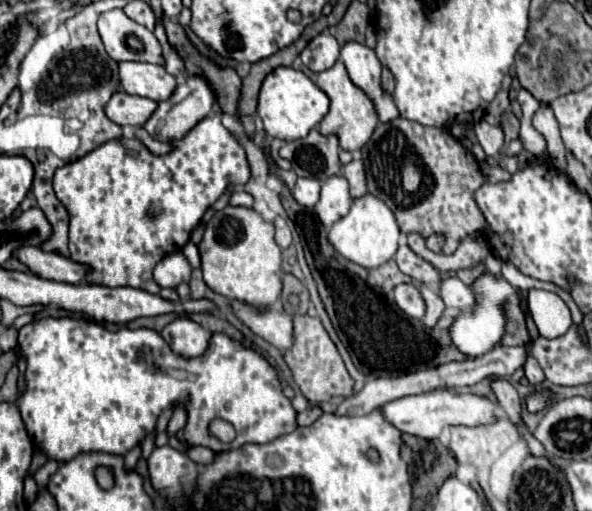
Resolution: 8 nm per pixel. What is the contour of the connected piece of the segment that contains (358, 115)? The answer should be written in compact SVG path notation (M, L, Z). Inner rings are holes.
M338 60L332 68L320 72L316 84L330 98L330 112L322 118L320 132L326 134L326 136L328 134L336 134L340 138L340 148L344 148L348 152L360 150L370 140L370 136L372 136L372 132L374 132L374 128L378 124L378 116L376 116L372 100L368 98L368 94L364 90L360 90L358 86L352 84L352 80L350 80L350 76L348 76L342 60Z

